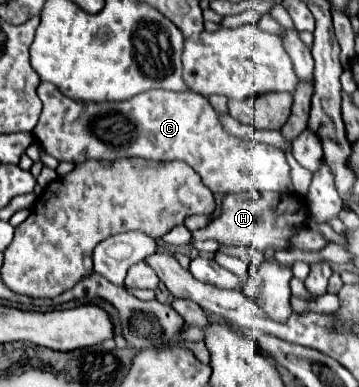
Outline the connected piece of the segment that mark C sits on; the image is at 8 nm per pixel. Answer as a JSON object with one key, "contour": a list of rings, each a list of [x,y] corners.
{"contour":[[[42,82],[38,88],[38,96],[42,100],[42,114],[34,128],[34,136],[44,146],[48,154],[52,154],[56,160],[64,162],[84,162],[88,158],[96,160],[118,160],[124,156],[140,156],[146,160],[182,160],[190,164],[202,178],[202,182],[212,192],[233,193],[248,192],[248,190],[280,190],[280,192],[292,192],[292,180],[290,180],[290,166],[286,160],[284,150],[278,146],[256,142],[256,140],[244,140],[228,134],[210,106],[210,102],[204,96],[198,96],[194,92],[164,92],[164,90],[152,90],[144,92],[140,96],[134,96],[132,100],[124,102],[96,102],[96,104],[84,104],[76,100],[68,100],[54,84]]]}

